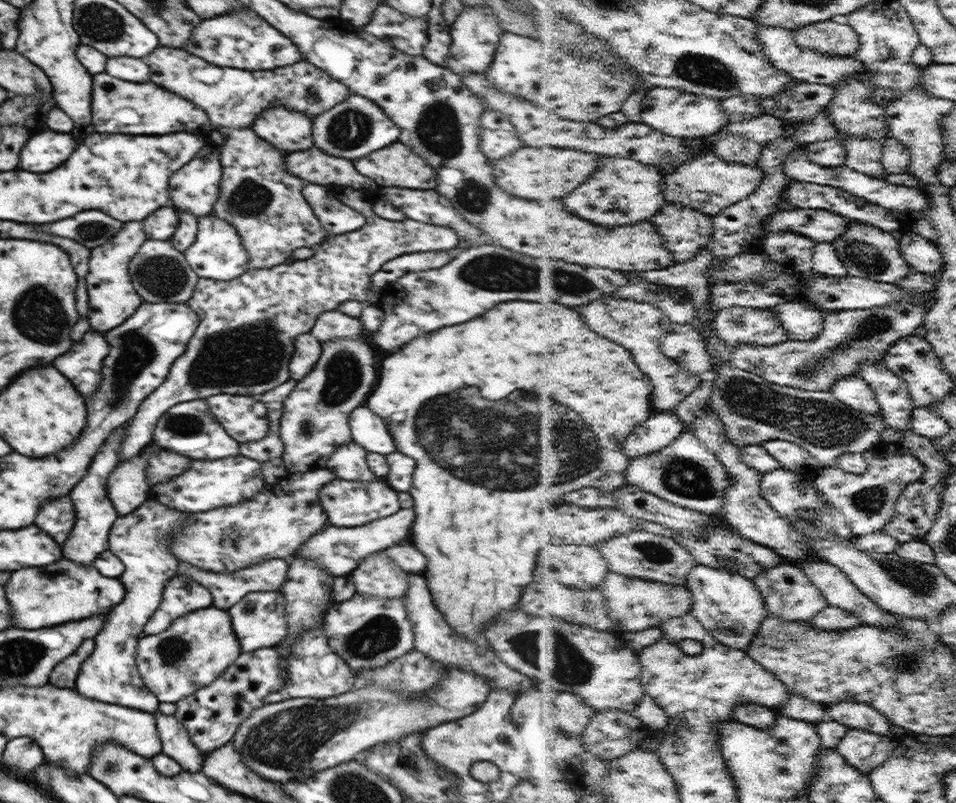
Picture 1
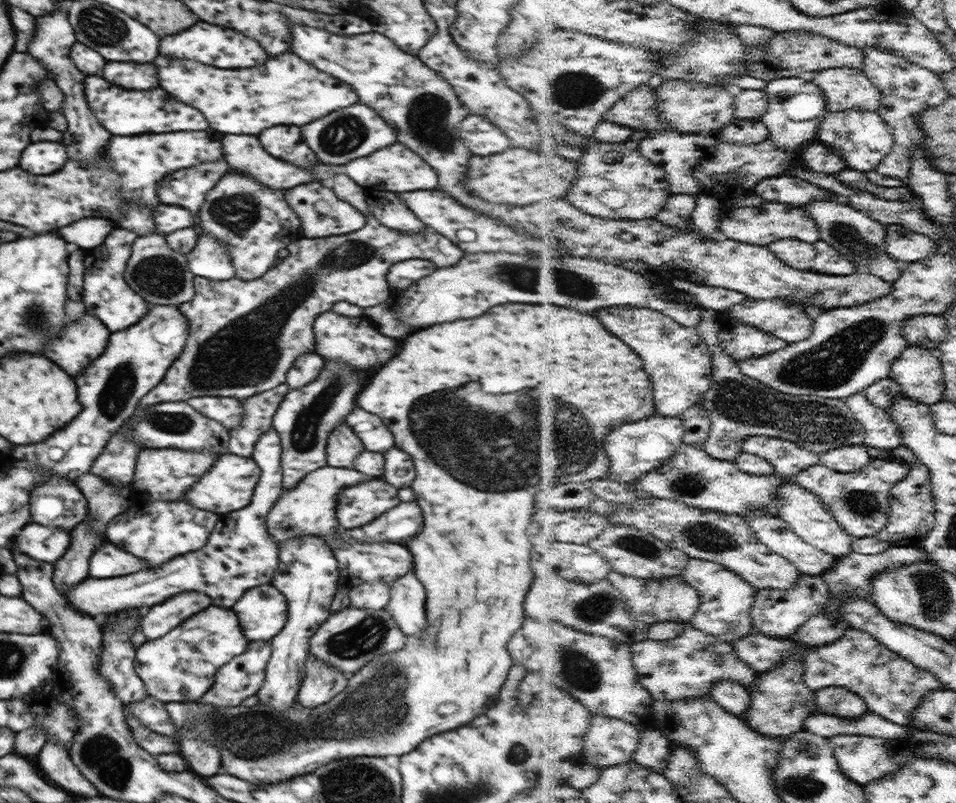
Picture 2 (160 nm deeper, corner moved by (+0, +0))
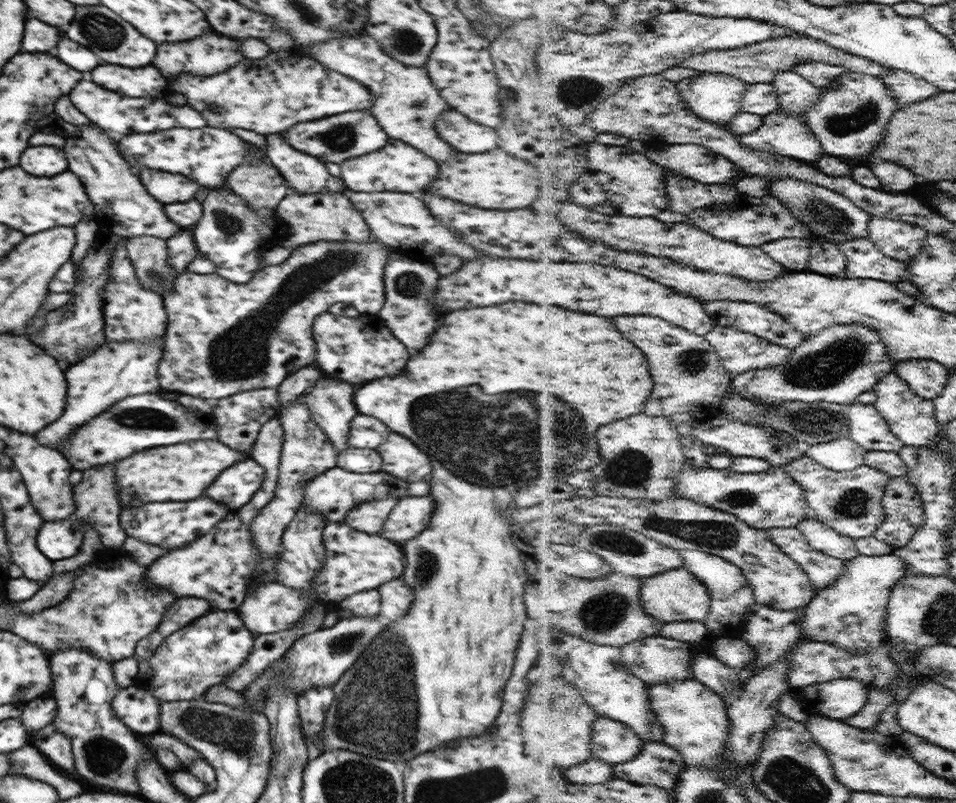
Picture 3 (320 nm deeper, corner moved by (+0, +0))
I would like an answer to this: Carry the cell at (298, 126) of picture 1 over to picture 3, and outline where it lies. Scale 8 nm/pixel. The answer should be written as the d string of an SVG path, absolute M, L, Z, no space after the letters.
M280 134L266 136L268 160L278 168L285 183L298 194L347 193L347 186L337 176L330 176L324 164L312 156L306 156L290 148Z

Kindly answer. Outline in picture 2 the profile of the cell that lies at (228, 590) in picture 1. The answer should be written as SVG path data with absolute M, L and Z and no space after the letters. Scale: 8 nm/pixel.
M276 430L260 435L251 457L260 467L261 475L250 504L232 513L218 515L216 526L202 548L175 556L160 568L152 570L145 568L112 578L89 576L61 594L71 607L95 619L127 608L147 609L189 590L203 592L212 599L212 605L230 609L249 588L270 583L276 568L280 566L279 549L273 536L268 534L266 521L268 513L284 491L281 452L281 438Z

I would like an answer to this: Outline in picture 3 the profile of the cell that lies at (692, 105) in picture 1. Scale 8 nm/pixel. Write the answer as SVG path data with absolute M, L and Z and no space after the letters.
M700 72L695 77L679 82L680 94L706 120L728 126L743 111L743 101L750 83L737 76L717 72Z

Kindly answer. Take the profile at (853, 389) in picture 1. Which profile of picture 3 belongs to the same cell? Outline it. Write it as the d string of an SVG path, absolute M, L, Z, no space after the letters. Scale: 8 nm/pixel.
M854 403L848 406L852 438L869 451L901 452L907 444L893 432L887 417L875 404Z

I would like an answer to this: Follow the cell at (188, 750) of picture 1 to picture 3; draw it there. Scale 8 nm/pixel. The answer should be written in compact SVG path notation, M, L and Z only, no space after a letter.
M136 683L118 689L111 705L117 716L134 733L160 733L160 701L146 688Z

